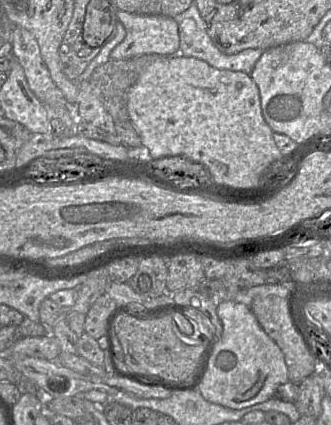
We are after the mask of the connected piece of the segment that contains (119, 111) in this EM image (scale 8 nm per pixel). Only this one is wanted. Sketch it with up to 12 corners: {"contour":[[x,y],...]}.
{"contour":[[158,56],[110,58],[91,86],[115,122],[130,120],[128,92]]}

